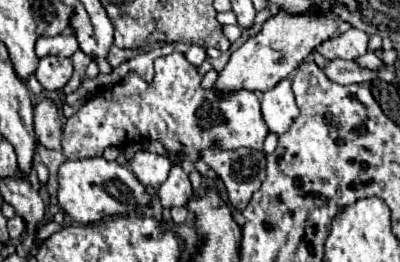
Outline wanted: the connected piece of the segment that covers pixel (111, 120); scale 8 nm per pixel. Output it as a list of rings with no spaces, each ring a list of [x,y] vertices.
[[[173,52],[169,56],[155,60],[155,80],[147,84],[141,80],[135,72],[129,72],[123,82],[99,90],[73,118],[67,120],[63,128],[63,154],[67,160],[81,160],[81,158],[93,158],[103,156],[103,150],[107,146],[125,148],[133,142],[145,142],[145,140],[159,140],[173,156],[175,162],[187,158],[189,162],[195,162],[199,158],[199,150],[203,148],[217,148],[217,150],[237,150],[237,148],[263,148],[265,136],[269,134],[269,128],[265,126],[265,120],[261,118],[259,98],[257,94],[249,90],[239,90],[233,94],[219,94],[215,90],[203,90],[201,88],[201,74],[193,64],[185,60],[183,54]]]

